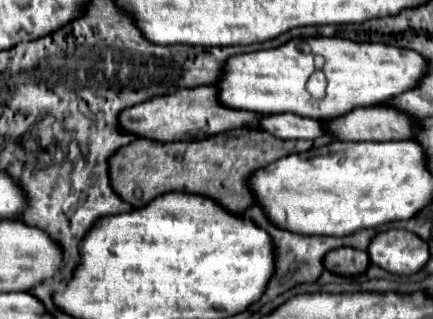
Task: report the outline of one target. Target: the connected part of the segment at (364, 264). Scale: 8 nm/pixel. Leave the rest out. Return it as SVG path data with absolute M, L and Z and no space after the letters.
M338 248L324 258L324 266L330 272L336 272L340 276L358 276L368 270L370 258L362 250L354 248Z

